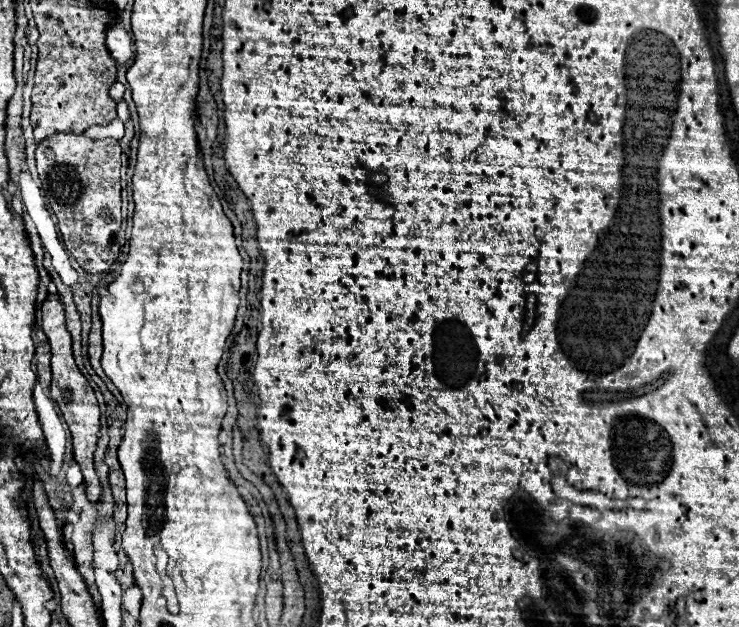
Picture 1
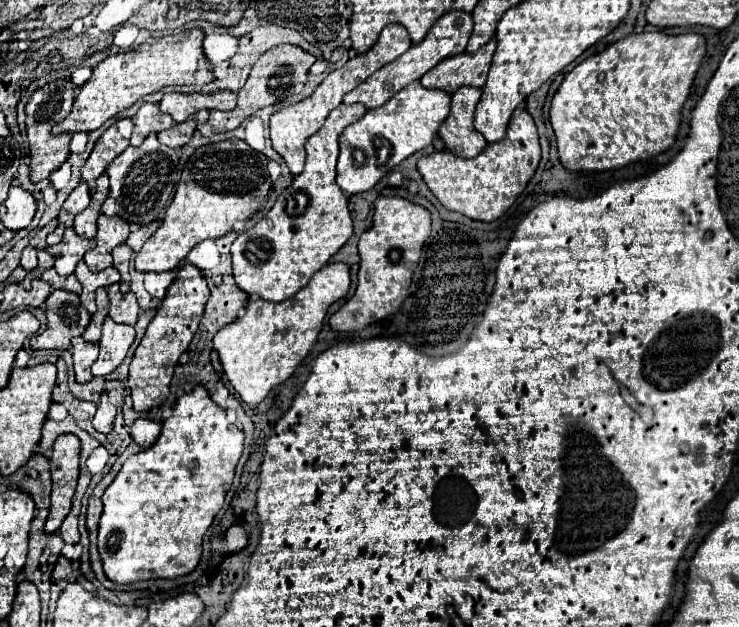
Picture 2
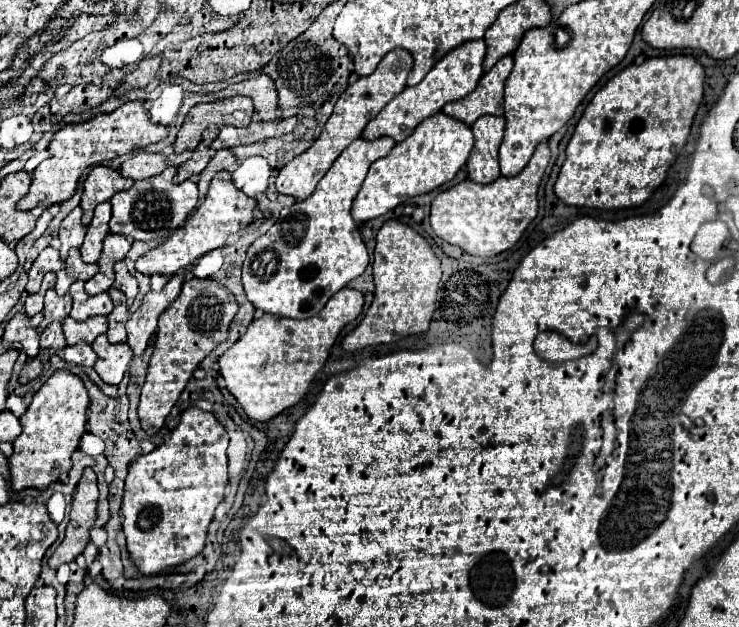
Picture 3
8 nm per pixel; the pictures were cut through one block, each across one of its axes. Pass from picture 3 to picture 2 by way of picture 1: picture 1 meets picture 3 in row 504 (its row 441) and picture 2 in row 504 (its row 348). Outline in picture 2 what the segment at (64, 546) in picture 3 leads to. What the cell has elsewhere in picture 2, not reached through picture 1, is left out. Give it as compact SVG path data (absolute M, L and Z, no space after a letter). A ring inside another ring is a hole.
M74 434L58 436L54 442L54 454L50 458L52 470L52 506L44 526L44 532L54 534L60 530L64 518L72 508L72 496L80 474L80 440Z

